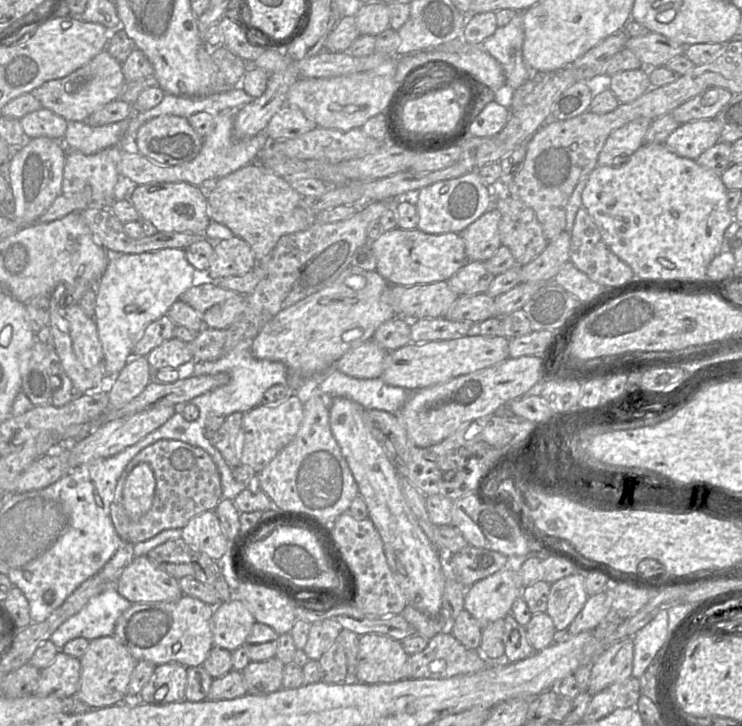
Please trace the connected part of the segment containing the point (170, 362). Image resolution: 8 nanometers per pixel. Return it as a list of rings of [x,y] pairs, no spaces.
[[[175,337],[163,342],[146,356],[154,372],[163,368],[186,367],[185,364],[193,362],[192,358],[191,344]]]

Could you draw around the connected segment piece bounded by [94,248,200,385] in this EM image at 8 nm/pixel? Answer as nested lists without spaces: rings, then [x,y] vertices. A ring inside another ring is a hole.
[[[166,248],[141,254],[111,254],[106,270],[96,285],[94,315],[104,355],[106,385],[134,357],[133,348],[145,327],[167,315],[172,304],[197,282],[199,276],[187,261],[184,249]]]

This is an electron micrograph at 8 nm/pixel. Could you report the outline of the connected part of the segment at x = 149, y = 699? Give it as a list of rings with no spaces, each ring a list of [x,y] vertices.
[[[177,663],[158,665],[137,697],[137,701],[165,705],[184,700],[187,667]]]

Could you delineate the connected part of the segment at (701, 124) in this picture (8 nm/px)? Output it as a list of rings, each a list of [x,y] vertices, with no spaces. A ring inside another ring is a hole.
[[[714,119],[690,121],[674,130],[664,145],[671,152],[692,160],[720,141],[721,125]]]

